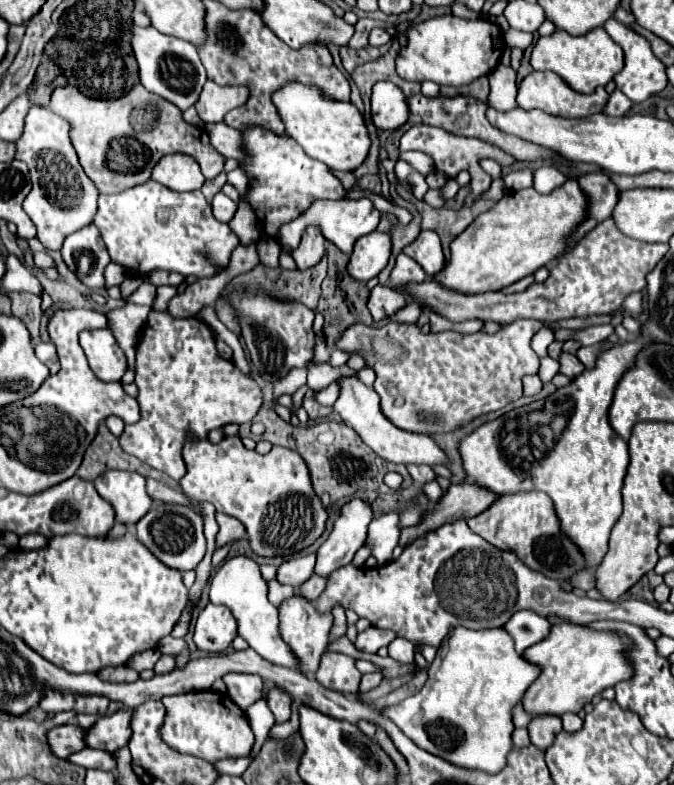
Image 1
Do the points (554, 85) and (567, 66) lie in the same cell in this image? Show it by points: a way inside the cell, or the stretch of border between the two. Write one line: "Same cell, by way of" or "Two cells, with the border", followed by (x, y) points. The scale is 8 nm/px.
Two cells, with the border (534, 72), (550, 71), (557, 73), (563, 81), (566, 81), (571, 86), (573, 91), (585, 95), (594, 93), (599, 87), (605, 88)

